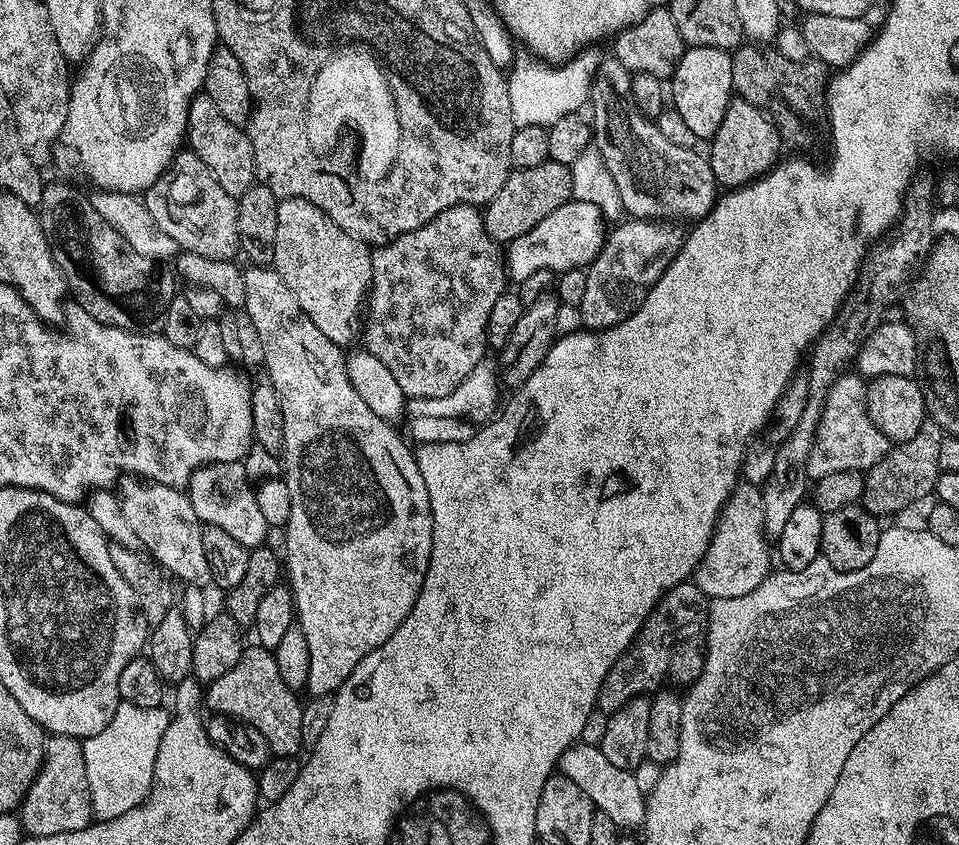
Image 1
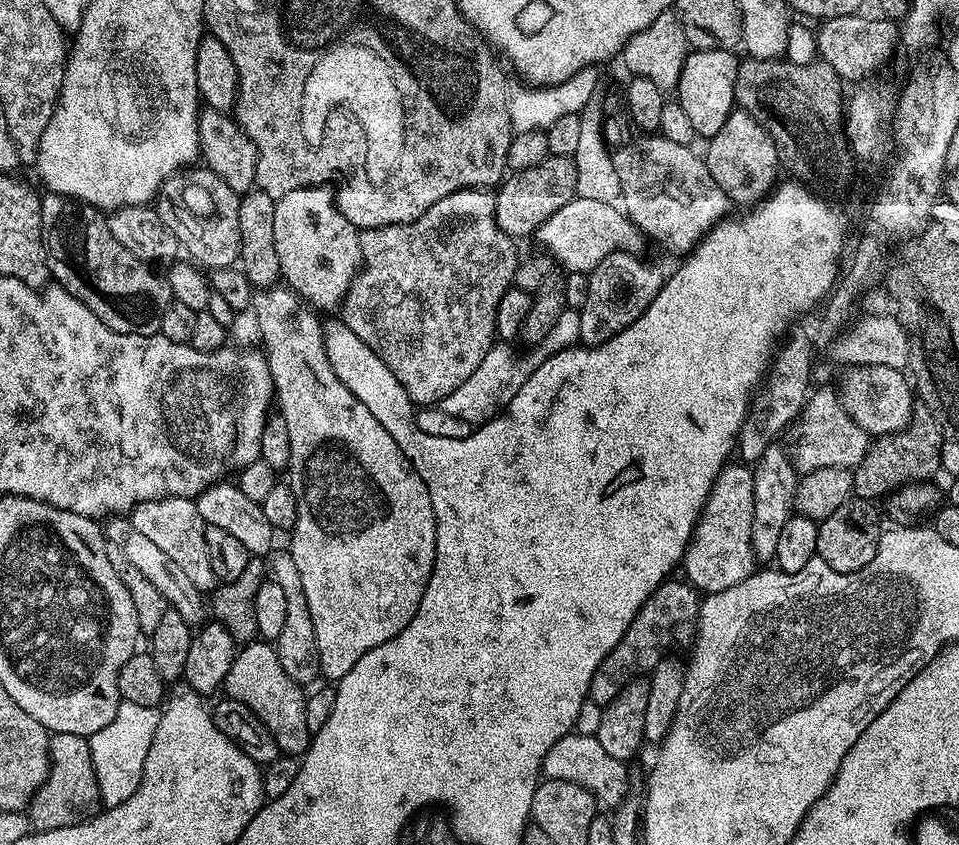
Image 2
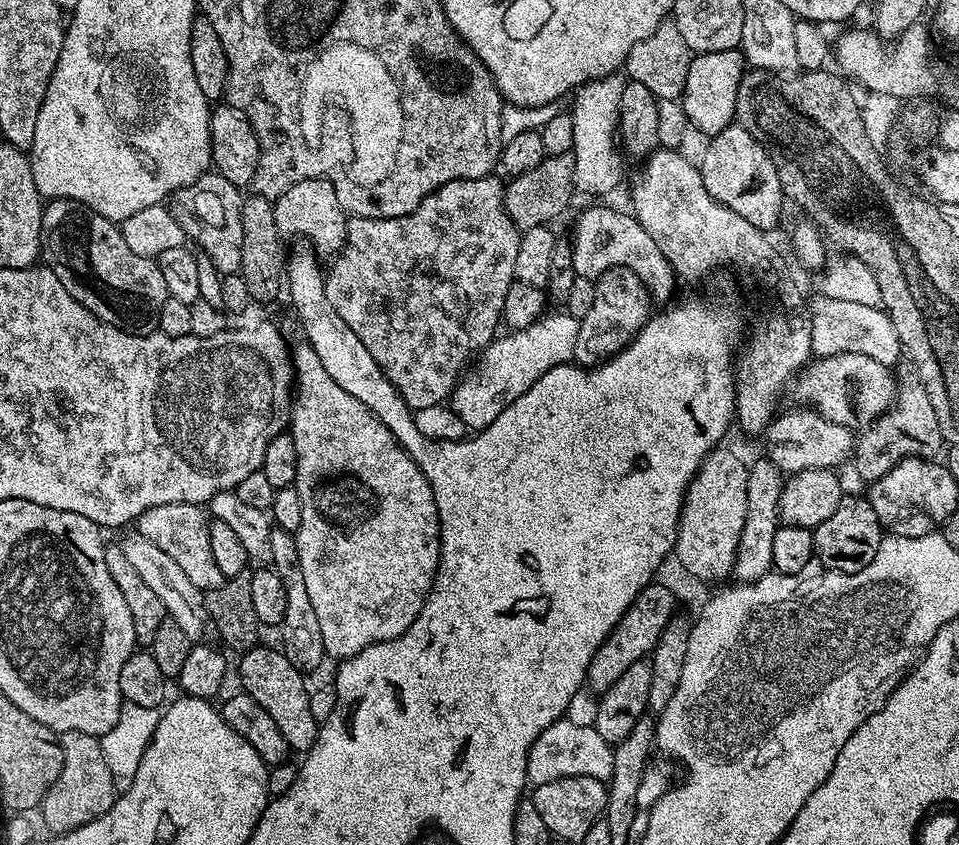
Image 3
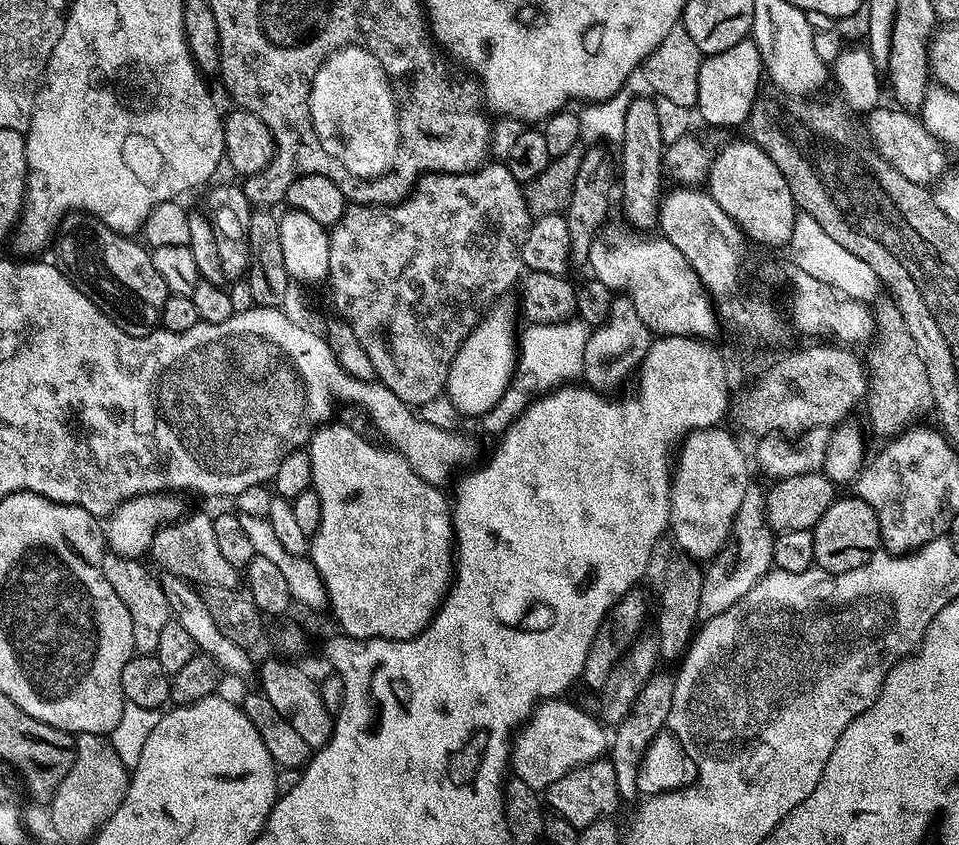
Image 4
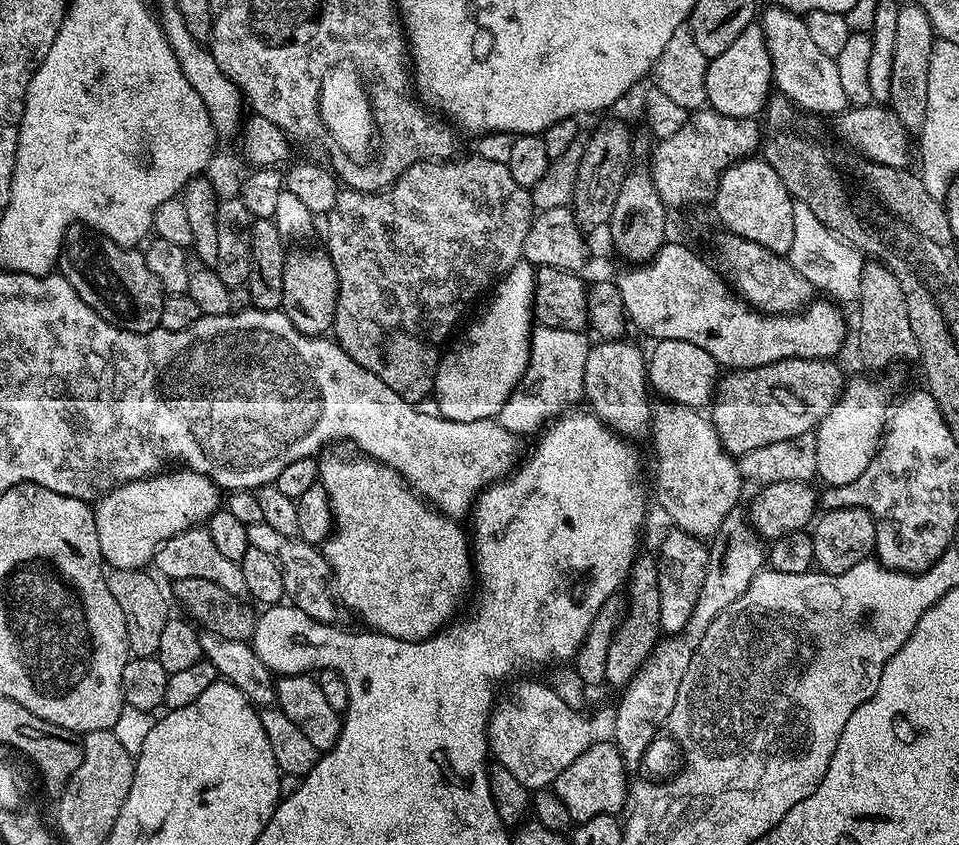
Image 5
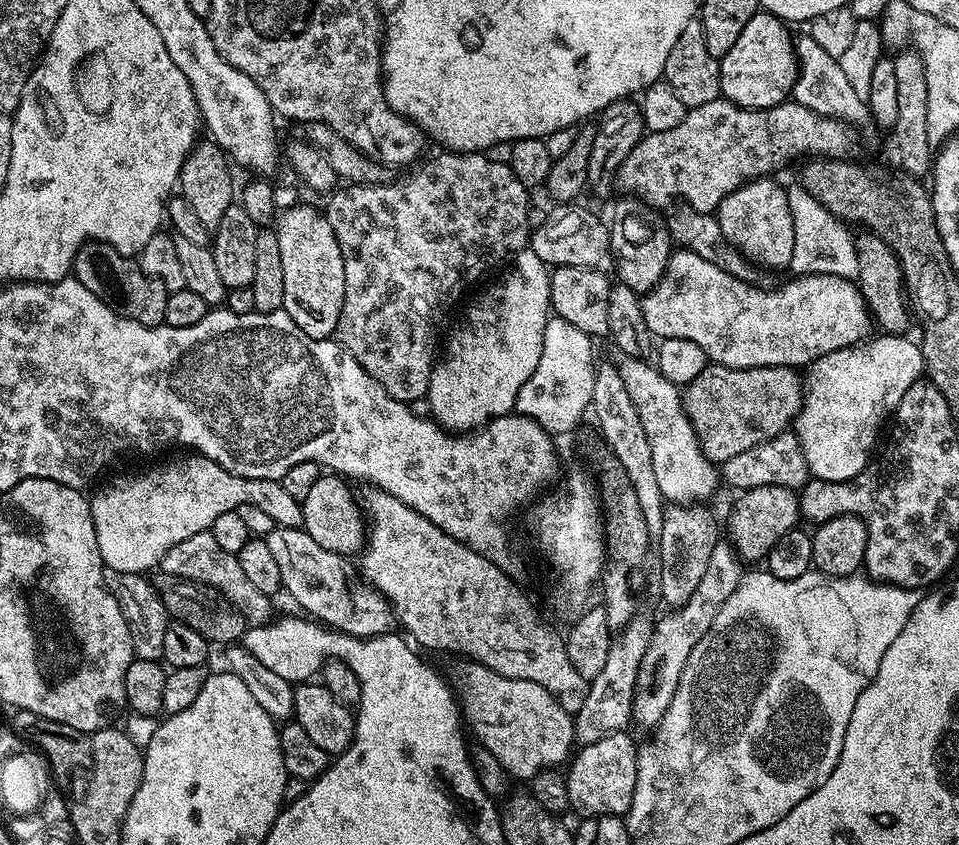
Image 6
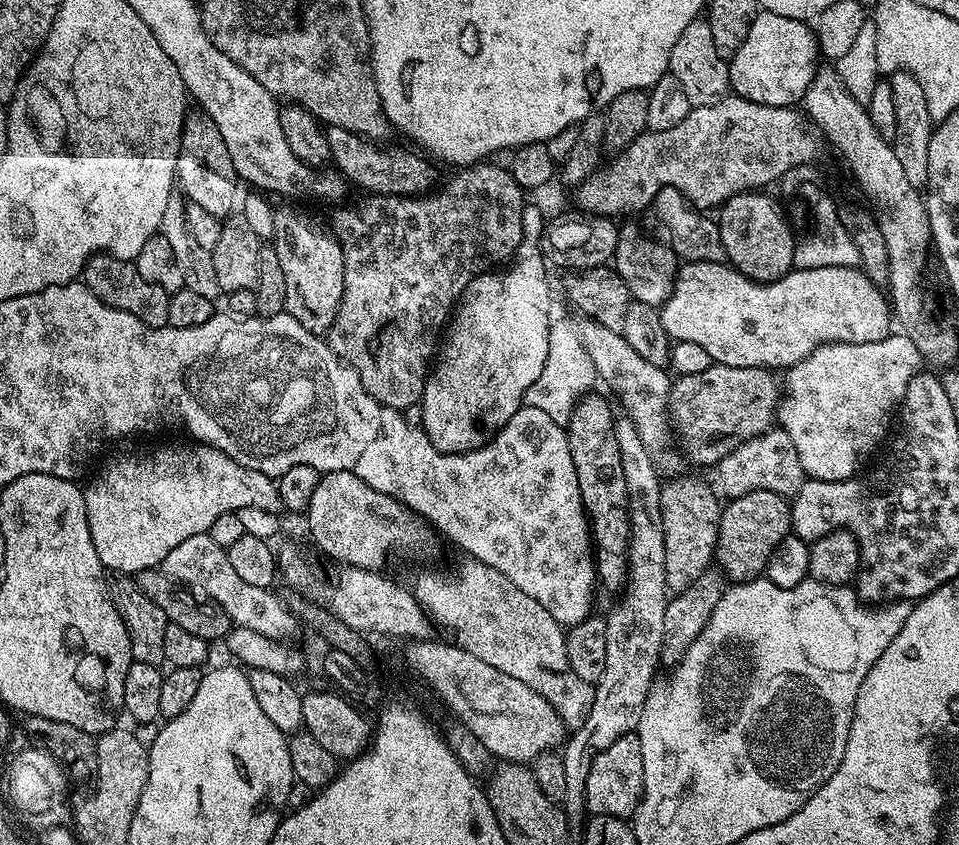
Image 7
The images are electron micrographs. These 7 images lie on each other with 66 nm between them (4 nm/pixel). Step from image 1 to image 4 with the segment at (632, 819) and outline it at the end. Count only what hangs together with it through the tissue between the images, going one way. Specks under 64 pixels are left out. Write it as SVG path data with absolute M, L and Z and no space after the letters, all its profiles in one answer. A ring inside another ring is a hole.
M553 698L537 704L531 716L515 733L510 768L515 776L526 782L526 786L546 790L554 782L558 782L562 774L599 760L609 751L610 736L605 725L593 713L592 717L578 705L567 704L566 701L564 698Z

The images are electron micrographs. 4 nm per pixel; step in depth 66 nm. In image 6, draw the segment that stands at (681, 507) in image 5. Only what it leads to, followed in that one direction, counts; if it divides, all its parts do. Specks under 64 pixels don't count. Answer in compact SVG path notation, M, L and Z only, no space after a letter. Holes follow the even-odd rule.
M624 358L619 361L618 367L622 374L622 382L626 382L626 390L630 390L630 400L634 402L634 410L638 410L638 418L642 418L642 430L646 430L646 439L650 441L650 455L654 474L658 481L658 490L662 490L665 501L673 505L686 504L700 506L716 492L716 487L721 487L722 476L717 465L706 458L701 450L696 437L694 426L690 418L684 412L684 401L681 389L670 382L660 372L659 367L648 365L649 361L644 358Z

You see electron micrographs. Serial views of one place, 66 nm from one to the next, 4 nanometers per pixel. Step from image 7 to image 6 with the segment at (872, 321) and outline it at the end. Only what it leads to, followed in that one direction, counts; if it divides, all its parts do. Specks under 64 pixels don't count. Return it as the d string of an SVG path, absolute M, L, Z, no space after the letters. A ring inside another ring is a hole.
M676 250L666 274L643 293L640 309L653 337L694 342L702 346L711 363L727 368L786 366L800 370L834 350L857 347L873 331L872 315L852 280L796 276L781 288L756 286L726 274L698 254Z

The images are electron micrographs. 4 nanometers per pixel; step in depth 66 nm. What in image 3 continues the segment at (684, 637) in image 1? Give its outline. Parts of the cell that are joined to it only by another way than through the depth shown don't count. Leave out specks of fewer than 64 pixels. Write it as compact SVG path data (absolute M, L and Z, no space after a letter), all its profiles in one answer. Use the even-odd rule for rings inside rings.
M659 582L647 584L638 594L638 598L634 598L626 614L622 614L622 618L614 626L612 633L604 639L602 646L598 646L594 658L590 658L587 691L603 694L610 690L610 686L614 686L614 682L618 682L618 678L622 678L622 674L626 674L626 670L630 670L630 666L634 666L634 662L651 657L658 638L662 638L662 630L666 630L677 610L676 596L666 585Z

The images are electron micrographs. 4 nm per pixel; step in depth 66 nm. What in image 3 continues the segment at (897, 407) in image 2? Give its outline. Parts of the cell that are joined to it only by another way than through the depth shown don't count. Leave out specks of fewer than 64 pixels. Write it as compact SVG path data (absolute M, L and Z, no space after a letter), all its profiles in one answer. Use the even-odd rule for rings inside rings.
M834 354L821 356L804 365L794 377L796 396L801 405L817 412L830 422L838 422L853 430L863 430L872 425L882 413L892 407L896 398L896 378L891 367L876 362L874 358L866 358L866 354Z

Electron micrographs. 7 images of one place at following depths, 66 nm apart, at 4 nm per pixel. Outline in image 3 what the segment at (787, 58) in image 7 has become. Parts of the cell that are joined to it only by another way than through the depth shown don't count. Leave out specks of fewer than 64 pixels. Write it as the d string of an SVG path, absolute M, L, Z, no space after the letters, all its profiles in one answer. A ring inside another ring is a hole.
M739 48L693 55L690 70L686 74L682 103L688 115L689 125L695 131L697 128L704 138L717 136L719 132L726 130L728 124L733 123L736 115L738 82L742 82L745 71L744 53Z

